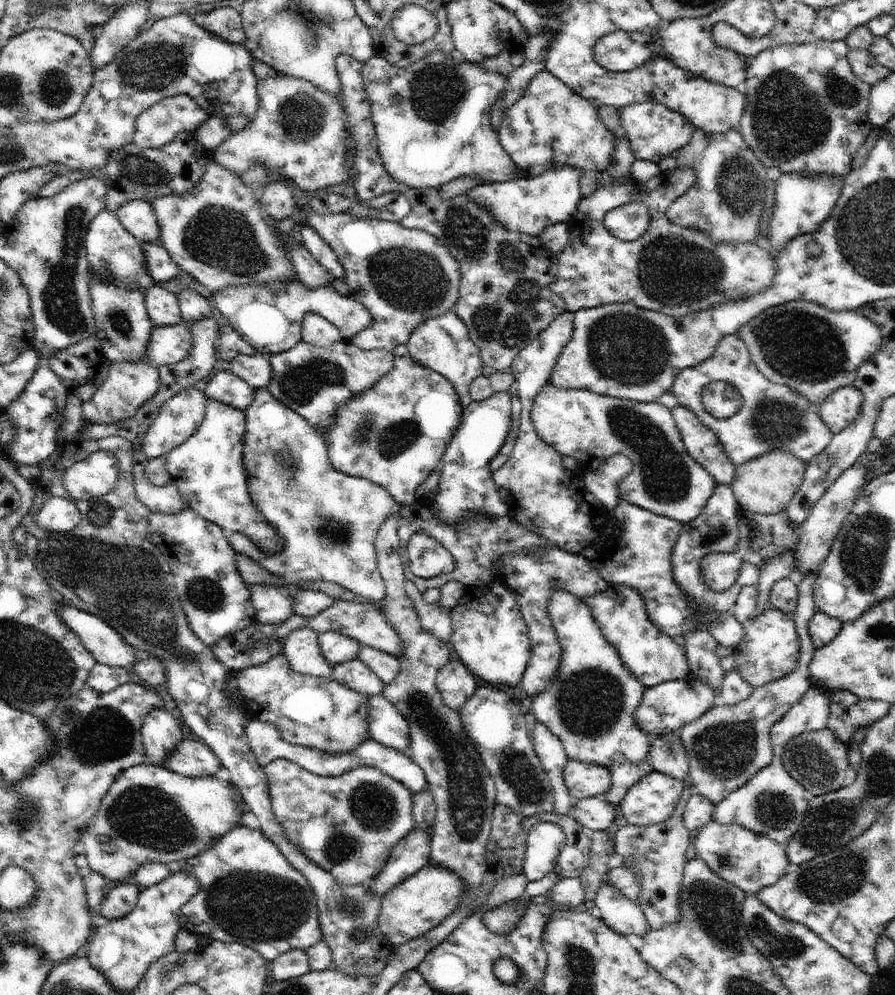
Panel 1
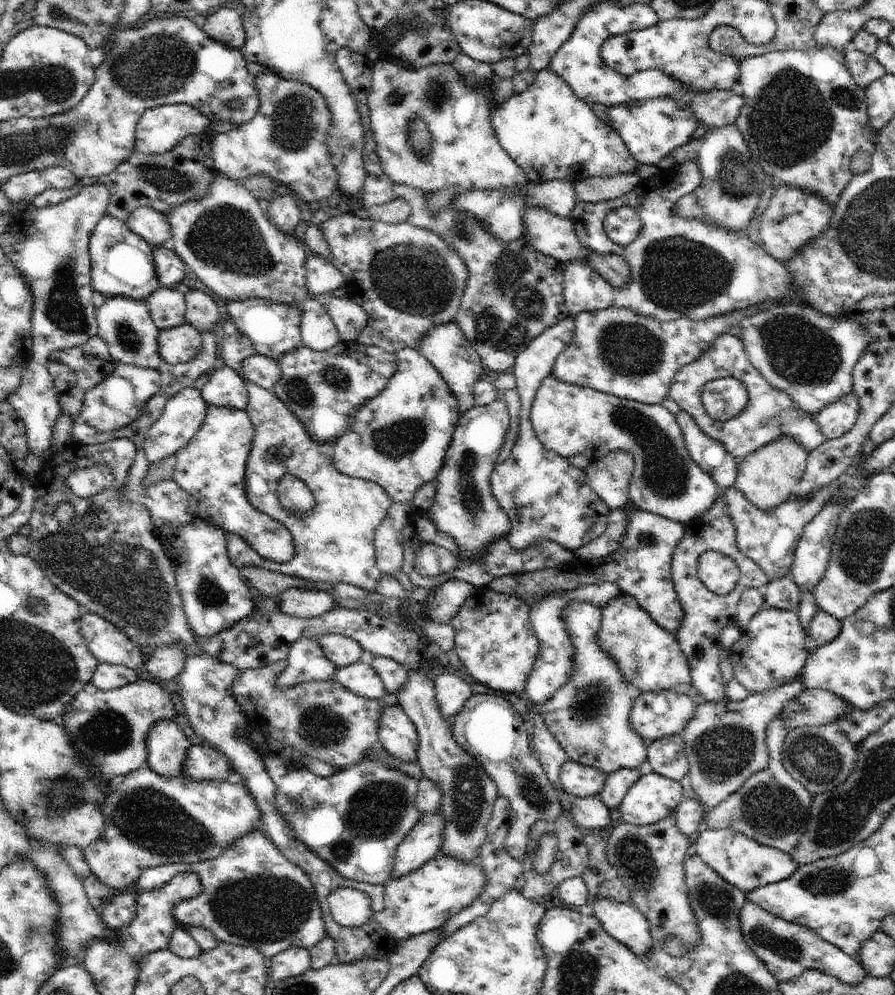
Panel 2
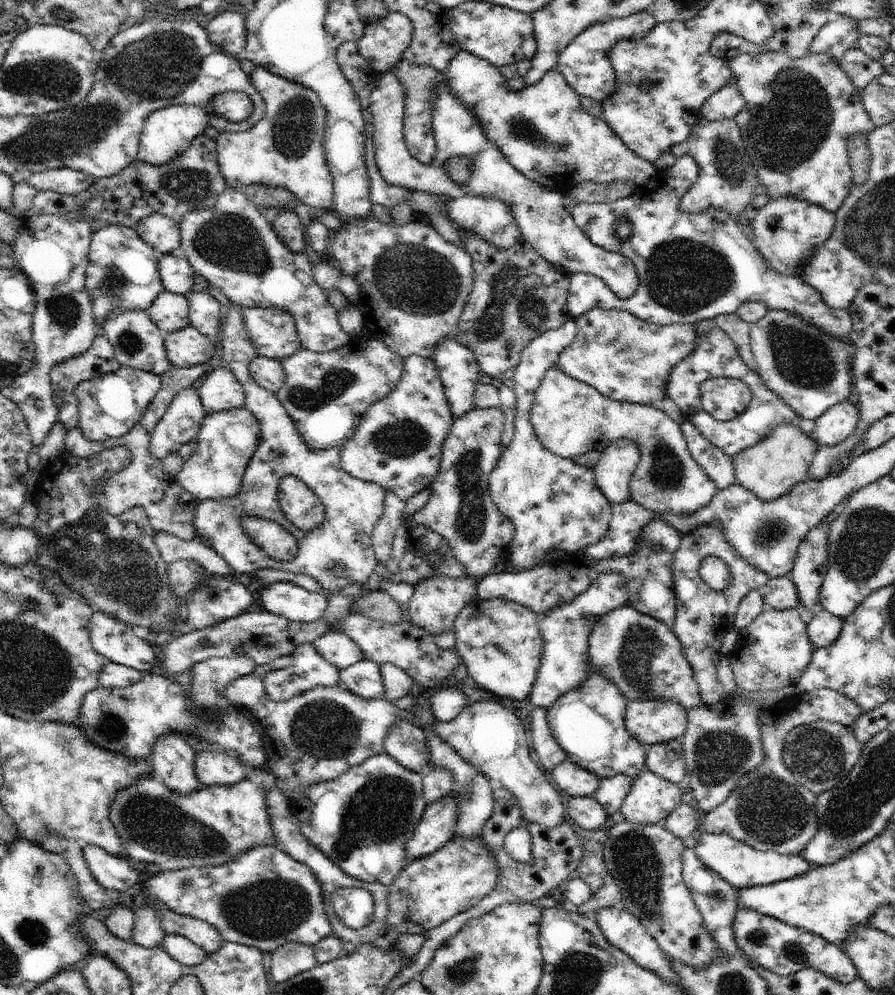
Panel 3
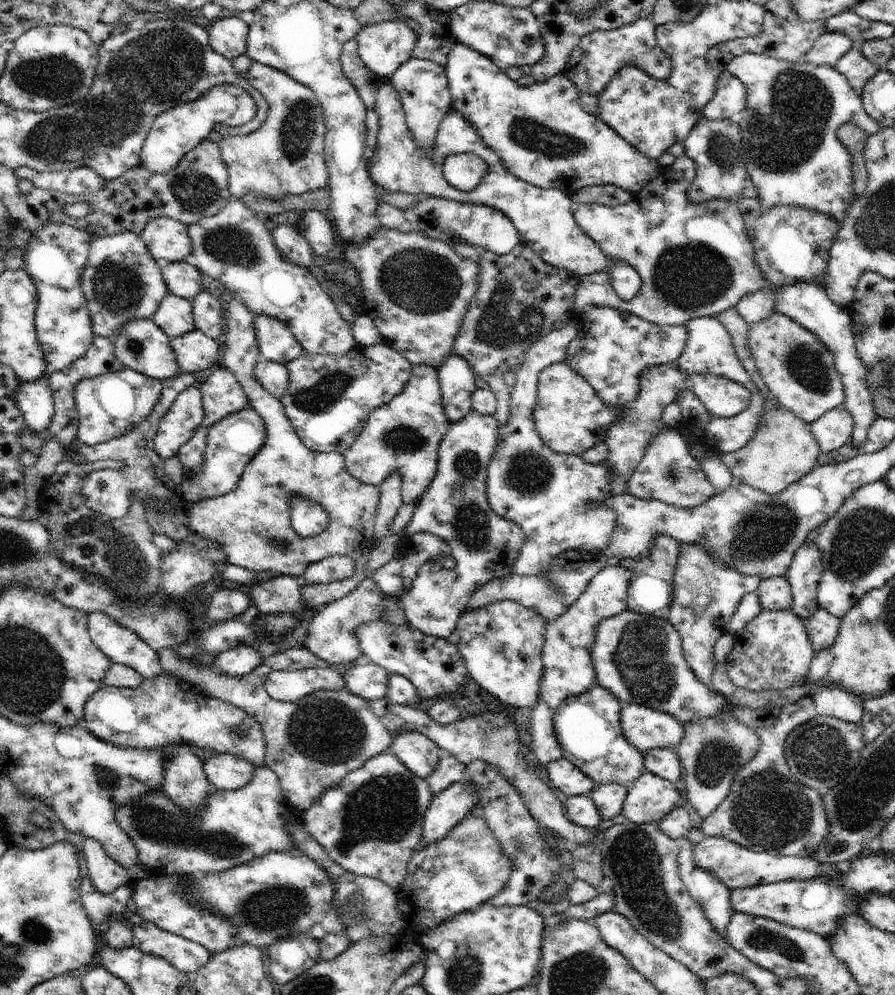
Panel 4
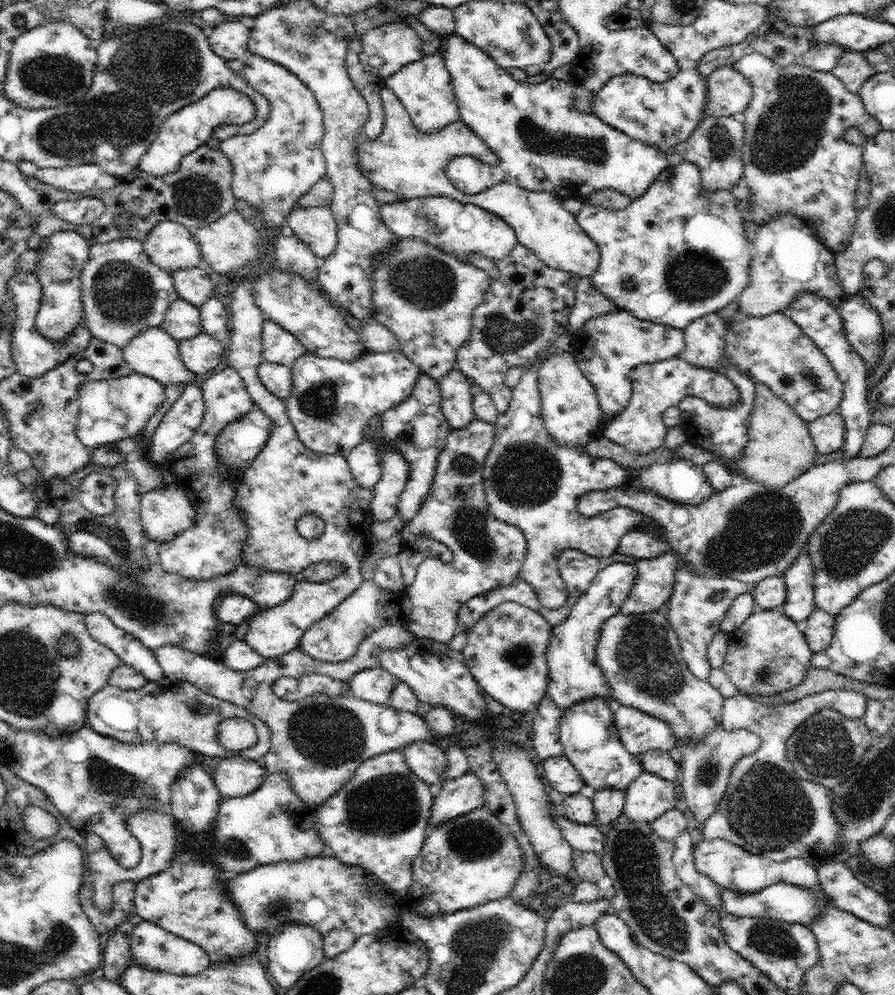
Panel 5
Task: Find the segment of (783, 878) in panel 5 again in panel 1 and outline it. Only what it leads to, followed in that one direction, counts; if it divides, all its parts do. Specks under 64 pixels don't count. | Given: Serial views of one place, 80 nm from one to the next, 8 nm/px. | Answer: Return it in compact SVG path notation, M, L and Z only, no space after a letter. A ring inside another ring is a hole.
M711 820L702 827L694 845L696 857L700 857L712 872L741 888L746 894L756 894L776 884L793 868L783 844L738 825L721 825Z

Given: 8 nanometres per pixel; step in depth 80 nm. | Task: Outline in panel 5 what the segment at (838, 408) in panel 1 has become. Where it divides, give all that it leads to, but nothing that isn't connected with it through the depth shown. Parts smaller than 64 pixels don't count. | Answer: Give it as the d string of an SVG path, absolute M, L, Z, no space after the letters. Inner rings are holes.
M839 410L809 423L809 433L818 454L832 454L841 450L845 439L844 417Z

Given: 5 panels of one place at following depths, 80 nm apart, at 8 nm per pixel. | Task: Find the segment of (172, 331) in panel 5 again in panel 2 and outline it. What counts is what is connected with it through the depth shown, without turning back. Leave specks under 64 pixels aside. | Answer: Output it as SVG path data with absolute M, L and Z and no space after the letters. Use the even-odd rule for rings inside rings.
M158 287L146 300L150 318L160 329L173 329L186 323L185 292Z

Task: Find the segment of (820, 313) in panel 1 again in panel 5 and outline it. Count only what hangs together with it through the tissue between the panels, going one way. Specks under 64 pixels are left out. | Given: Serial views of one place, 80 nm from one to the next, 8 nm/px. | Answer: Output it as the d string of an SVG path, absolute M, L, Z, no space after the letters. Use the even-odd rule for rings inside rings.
M786 313L736 319L727 327L725 355L755 384L769 386L807 423L838 410L842 402L844 385L838 373L812 339Z

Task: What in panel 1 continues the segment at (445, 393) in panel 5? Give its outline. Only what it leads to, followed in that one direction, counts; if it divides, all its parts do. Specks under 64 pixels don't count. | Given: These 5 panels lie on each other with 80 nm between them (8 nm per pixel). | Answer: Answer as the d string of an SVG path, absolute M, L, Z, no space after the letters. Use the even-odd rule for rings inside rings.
M454 310L422 323L410 335L406 346L415 361L439 372L452 383L463 408L473 406L469 386L482 375L485 365L482 362L479 348L470 340L466 325Z

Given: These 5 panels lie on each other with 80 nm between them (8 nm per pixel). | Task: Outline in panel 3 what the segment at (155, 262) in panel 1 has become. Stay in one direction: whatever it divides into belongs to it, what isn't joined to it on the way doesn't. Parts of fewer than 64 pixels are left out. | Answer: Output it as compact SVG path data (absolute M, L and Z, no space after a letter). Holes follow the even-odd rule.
M162 255L158 261L158 274L166 291L187 296L194 286L193 266L182 255Z

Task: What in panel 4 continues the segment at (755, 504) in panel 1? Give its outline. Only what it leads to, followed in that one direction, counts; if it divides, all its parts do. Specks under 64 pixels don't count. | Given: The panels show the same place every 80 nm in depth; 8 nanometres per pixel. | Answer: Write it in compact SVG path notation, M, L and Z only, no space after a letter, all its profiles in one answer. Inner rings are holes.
M736 307L719 313L717 317L730 333L738 359L750 378L752 378L752 381L759 388L760 394L763 396L763 402L766 404L766 410L761 414L756 432L753 434L750 442L740 450L732 454L715 453L714 451L708 453L702 444L697 442L688 444L688 452L699 461L711 457L720 459L730 469L732 476L740 478L742 483L746 483L748 486L769 495L780 494L792 483L804 478L805 474L808 474L817 466L818 456L821 454L819 444L816 442L816 437L812 434L811 429L806 428L805 422L791 410L782 406L771 393L768 385L763 381L757 370L754 358L750 356L750 348L747 345L749 324L740 316Z

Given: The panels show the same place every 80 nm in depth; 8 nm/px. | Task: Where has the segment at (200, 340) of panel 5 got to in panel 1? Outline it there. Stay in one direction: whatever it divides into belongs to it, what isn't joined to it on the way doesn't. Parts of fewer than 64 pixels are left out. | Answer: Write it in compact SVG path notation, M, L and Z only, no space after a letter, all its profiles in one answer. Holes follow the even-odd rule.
M184 324L154 327L147 355L156 366L176 364L184 360L193 347L193 336Z

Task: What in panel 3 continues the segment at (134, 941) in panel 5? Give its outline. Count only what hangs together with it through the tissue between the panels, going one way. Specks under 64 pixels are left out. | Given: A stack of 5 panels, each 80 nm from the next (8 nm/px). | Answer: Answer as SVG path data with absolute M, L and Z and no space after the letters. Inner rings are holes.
M166 935L156 947L160 947L172 958L175 958L182 966L195 967L202 964L209 955L200 946L194 944L189 938L182 935Z

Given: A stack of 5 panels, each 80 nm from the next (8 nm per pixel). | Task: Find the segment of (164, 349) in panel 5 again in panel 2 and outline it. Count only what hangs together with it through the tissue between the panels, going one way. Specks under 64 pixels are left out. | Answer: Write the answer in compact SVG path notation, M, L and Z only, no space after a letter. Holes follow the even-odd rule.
M126 297L104 299L102 305L97 306L95 317L98 325L97 335L108 343L109 353L114 362L154 370L164 363L158 350L161 330L150 318L146 302L133 301Z

